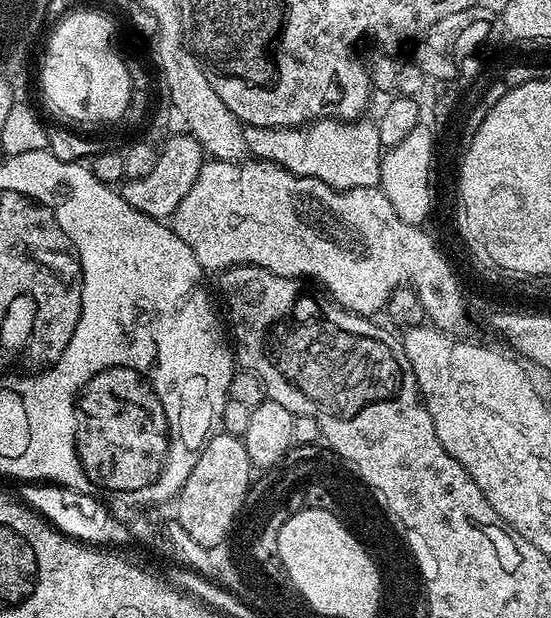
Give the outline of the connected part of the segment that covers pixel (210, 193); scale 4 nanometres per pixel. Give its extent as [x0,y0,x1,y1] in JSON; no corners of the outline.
[169,158,463,328]

